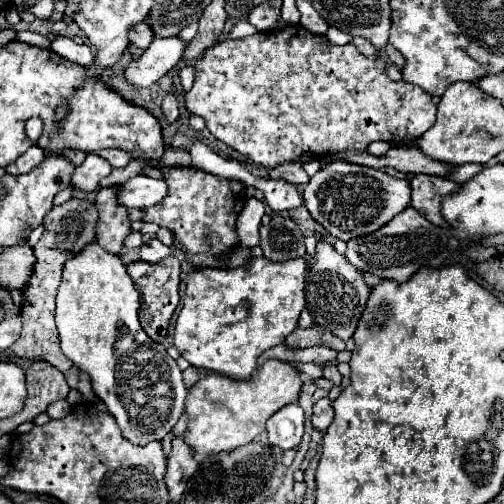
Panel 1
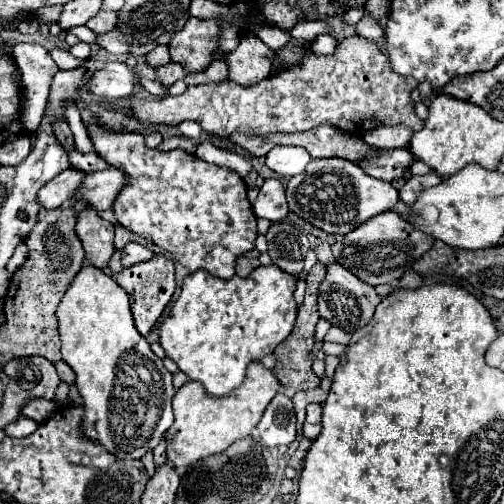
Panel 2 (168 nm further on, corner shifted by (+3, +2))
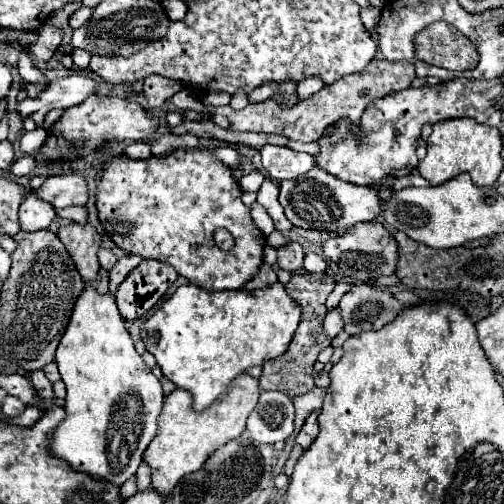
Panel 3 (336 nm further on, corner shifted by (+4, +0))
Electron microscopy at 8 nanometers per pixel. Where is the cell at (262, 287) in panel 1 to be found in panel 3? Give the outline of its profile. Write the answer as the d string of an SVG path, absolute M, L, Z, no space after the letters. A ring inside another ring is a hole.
M188 283L178 287L176 293L164 301L154 315L148 317L140 329L140 339L144 341L148 353L154 355L156 365L162 369L164 377L168 377L176 387L188 391L192 395L192 405L198 411L204 411L244 369L264 365L266 361L280 357L288 349L298 323L300 305L288 297L282 283L274 283L258 291L204 291Z

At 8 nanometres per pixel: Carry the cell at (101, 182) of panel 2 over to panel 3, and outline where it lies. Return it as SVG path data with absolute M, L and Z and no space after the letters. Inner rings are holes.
M64 175L64 177L48 177L40 189L34 189L42 201L48 201L50 205L58 207L70 207L70 205L84 205L88 201L88 189L86 181L80 175Z

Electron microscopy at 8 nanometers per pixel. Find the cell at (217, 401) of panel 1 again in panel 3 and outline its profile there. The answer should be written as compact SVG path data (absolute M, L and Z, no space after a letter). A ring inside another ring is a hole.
M240 373L228 389L202 413L192 409L192 397L184 389L174 389L170 395L164 397L160 421L158 421L158 431L152 443L144 451L144 463L152 469L152 483L150 487L158 491L160 495L168 495L176 483L194 471L198 471L204 461L222 445L228 441L240 437L240 433L246 427L246 419L256 407L260 395L258 379Z

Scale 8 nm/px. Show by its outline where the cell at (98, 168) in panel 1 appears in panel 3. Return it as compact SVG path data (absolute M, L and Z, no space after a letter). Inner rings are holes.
M28 193L26 201L20 205L18 217L22 231L48 229L50 223L54 221L54 207L48 205L46 201L40 201L34 193Z

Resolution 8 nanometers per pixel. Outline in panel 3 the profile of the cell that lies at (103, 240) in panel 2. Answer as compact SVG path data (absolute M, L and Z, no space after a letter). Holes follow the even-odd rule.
M62 225L58 229L58 239L68 247L68 253L78 269L78 273L84 277L86 283L92 283L98 279L98 249L100 249L100 235L94 231L92 225Z

